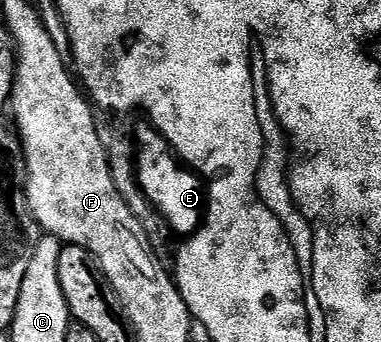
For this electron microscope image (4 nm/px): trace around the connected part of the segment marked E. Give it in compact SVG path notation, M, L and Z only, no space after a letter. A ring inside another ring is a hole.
M145 124L141 130L141 146L135 150L137 181L140 183L143 196L154 209L162 214L174 235L180 236L184 242L193 242L197 234L202 234L204 225L211 221L213 215L213 177L211 172L201 170L181 150L177 150L177 142L165 134L165 130L153 128Z

